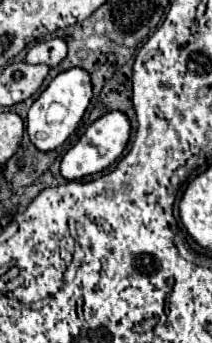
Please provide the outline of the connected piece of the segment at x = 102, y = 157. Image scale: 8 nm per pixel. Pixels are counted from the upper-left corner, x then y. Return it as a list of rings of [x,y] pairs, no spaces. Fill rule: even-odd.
[[[109,111],[103,117],[99,117],[95,123],[91,123],[85,133],[81,135],[81,139],[75,143],[75,147],[71,147],[63,159],[61,159],[61,175],[67,181],[75,181],[75,179],[83,179],[87,175],[95,175],[99,171],[103,171],[105,167],[109,167],[125,149],[127,141],[129,141],[129,133],[131,133],[131,121],[125,113],[121,111]]]

